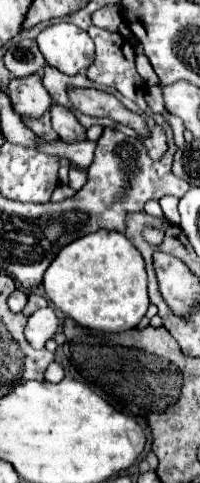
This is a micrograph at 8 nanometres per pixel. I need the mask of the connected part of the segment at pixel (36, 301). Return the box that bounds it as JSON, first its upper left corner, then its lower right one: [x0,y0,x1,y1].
[22,293,46,316]

